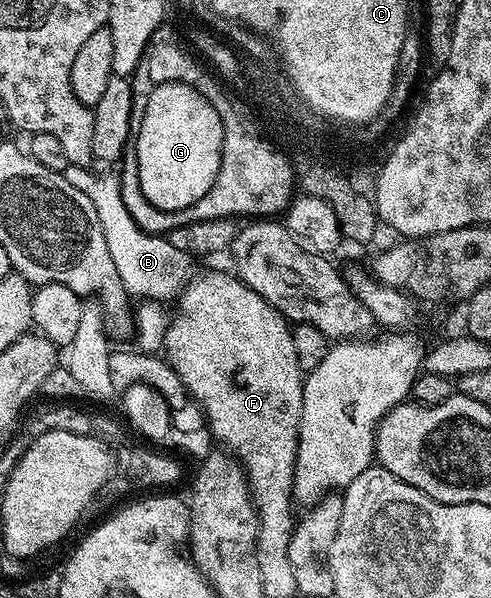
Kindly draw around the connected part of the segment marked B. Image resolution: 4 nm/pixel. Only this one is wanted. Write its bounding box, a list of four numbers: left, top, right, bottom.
[64,166,194,301]

